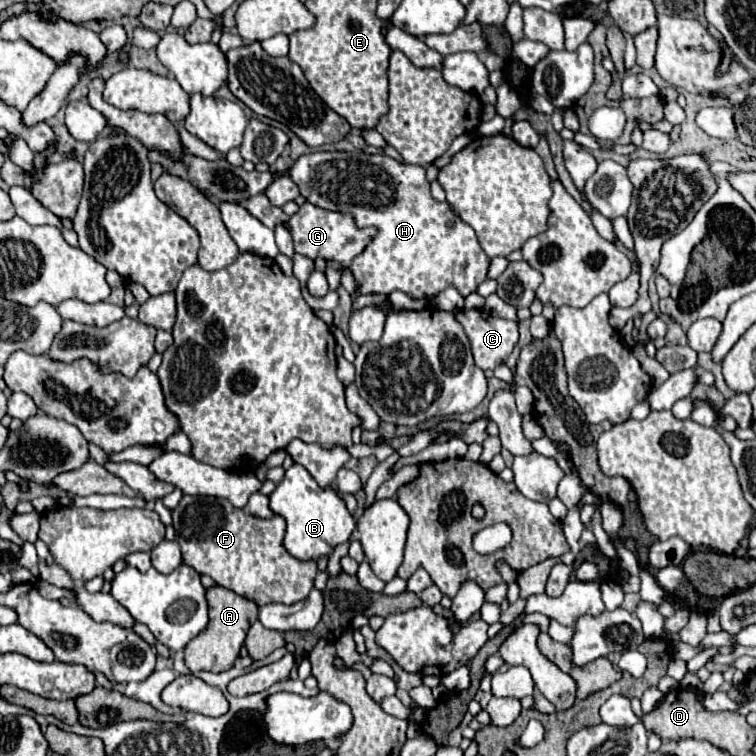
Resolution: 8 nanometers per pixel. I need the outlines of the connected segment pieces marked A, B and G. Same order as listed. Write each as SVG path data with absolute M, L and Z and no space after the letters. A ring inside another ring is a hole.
M213 585L207 589L209 603L209 627L201 631L201 635L193 637L185 647L185 663L191 671L225 671L239 657L239 649L245 641L249 627L257 621L257 605L221 585Z
M293 465L285 471L283 481L269 495L271 511L287 521L287 531L283 545L295 559L317 561L333 553L335 545L351 539L355 531L355 519L347 511L345 503L331 489L321 489L305 467Z
M303 203L295 215L289 219L291 235L295 241L295 253L305 255L309 259L325 259L325 261L337 261L343 269L349 269L349 263L365 251L365 243L377 235L373 227L357 227L353 223L353 215L349 213L337 213L337 211L325 211L321 207L313 207L311 203Z

